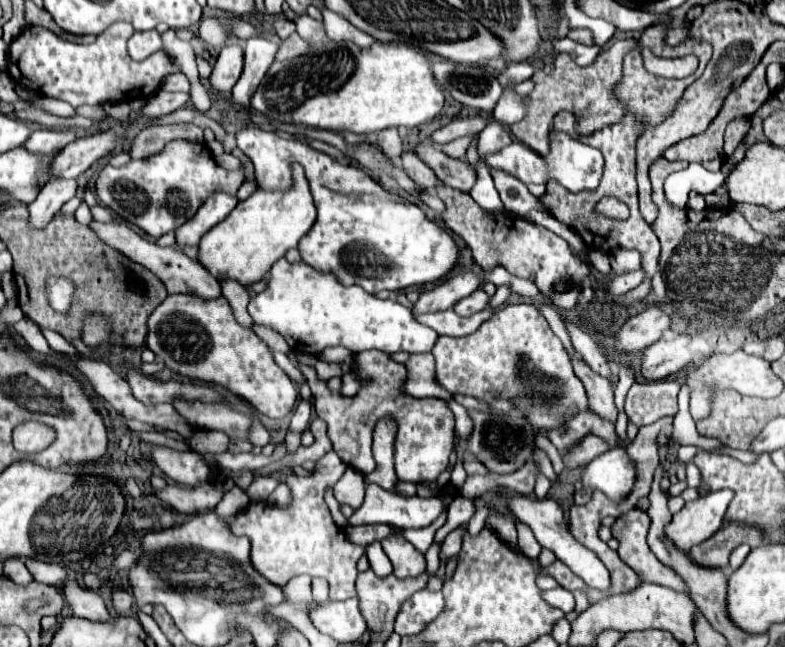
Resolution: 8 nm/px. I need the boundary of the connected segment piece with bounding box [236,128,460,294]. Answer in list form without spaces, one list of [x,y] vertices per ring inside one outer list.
[[[242,128],[236,142],[254,162],[256,182],[262,190],[288,190],[292,186],[292,164],[300,162],[304,166],[318,216],[312,230],[302,236],[298,250],[314,270],[334,274],[342,284],[358,284],[374,294],[434,282],[458,264],[460,248],[456,240],[432,222],[420,206],[386,192],[372,178],[368,182],[364,170],[340,164],[298,140],[284,140],[258,128]]]

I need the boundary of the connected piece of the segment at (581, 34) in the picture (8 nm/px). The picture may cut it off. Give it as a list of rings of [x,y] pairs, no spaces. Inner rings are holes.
[[[584,28],[570,30],[570,32],[566,34],[566,38],[574,40],[574,42],[580,42],[580,44],[586,44],[586,46],[594,46],[594,44],[592,44],[592,32],[590,32],[590,30],[584,30]]]

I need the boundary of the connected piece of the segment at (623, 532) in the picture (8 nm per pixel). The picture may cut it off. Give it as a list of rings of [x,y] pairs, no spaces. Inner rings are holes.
[[[630,510],[616,520],[612,532],[614,538],[620,542],[620,558],[638,574],[642,582],[672,586],[672,590],[684,590],[684,594],[688,594],[688,586],[684,586],[682,578],[670,566],[662,566],[662,562],[648,548],[648,522],[648,514],[640,510]]]

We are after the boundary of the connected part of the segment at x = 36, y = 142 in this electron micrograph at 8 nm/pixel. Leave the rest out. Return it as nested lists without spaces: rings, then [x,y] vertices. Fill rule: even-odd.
[[[38,128],[38,130],[34,130],[30,134],[28,142],[24,142],[24,148],[32,150],[32,154],[52,156],[52,154],[60,152],[72,140],[76,140],[76,132],[74,130],[46,130],[46,128]]]

